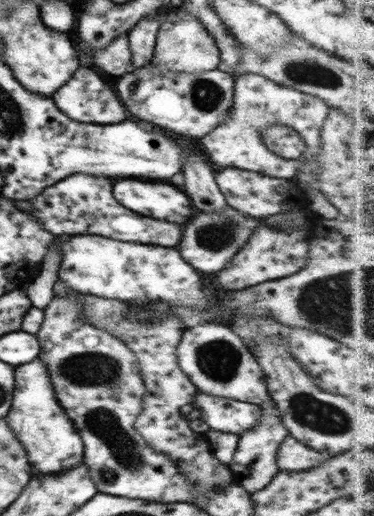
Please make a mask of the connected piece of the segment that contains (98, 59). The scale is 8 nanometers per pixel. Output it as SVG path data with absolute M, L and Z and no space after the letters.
M128 33L116 36L106 49L94 50L90 56L91 65L100 67L111 77L120 77L133 70L131 66L131 51L128 45Z

